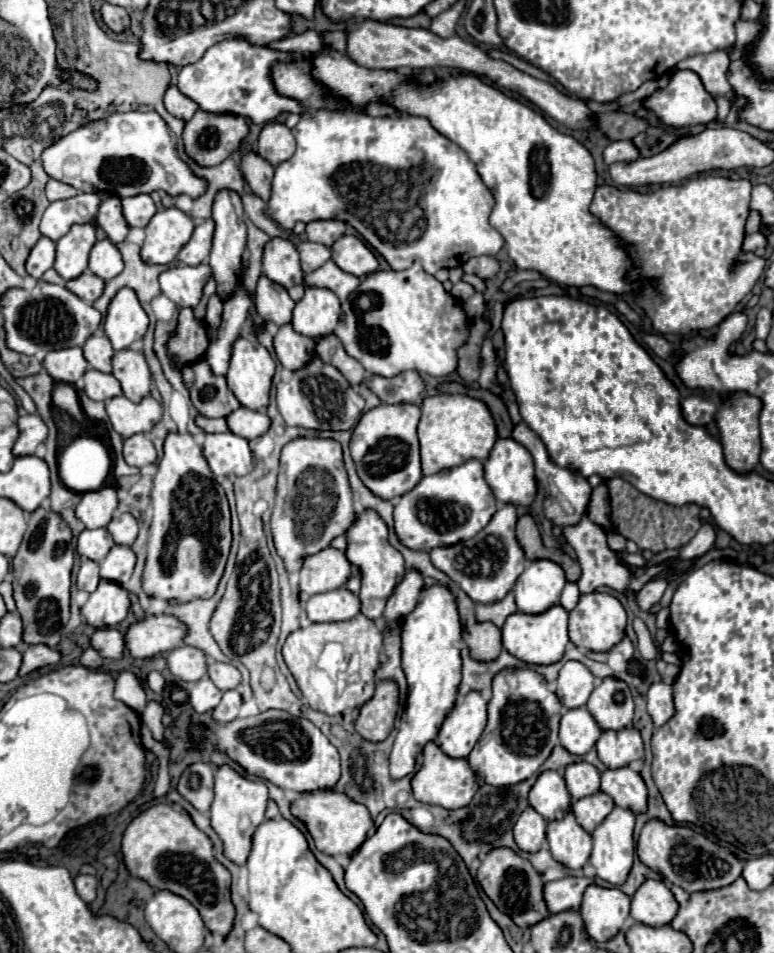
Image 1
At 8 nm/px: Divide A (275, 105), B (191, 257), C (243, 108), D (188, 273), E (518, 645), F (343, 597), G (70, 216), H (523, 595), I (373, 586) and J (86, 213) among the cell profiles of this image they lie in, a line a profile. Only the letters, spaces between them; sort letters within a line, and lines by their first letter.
A C
B
D
E
F
G J
H
I

